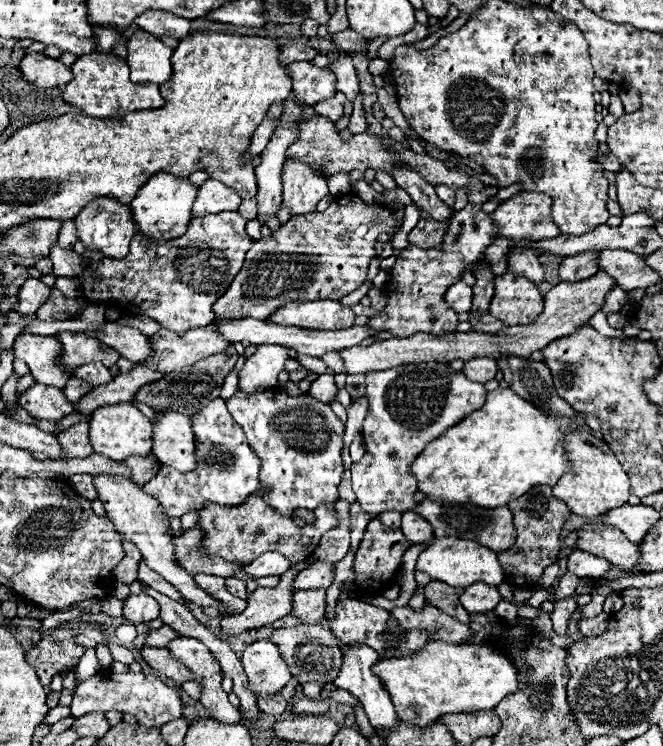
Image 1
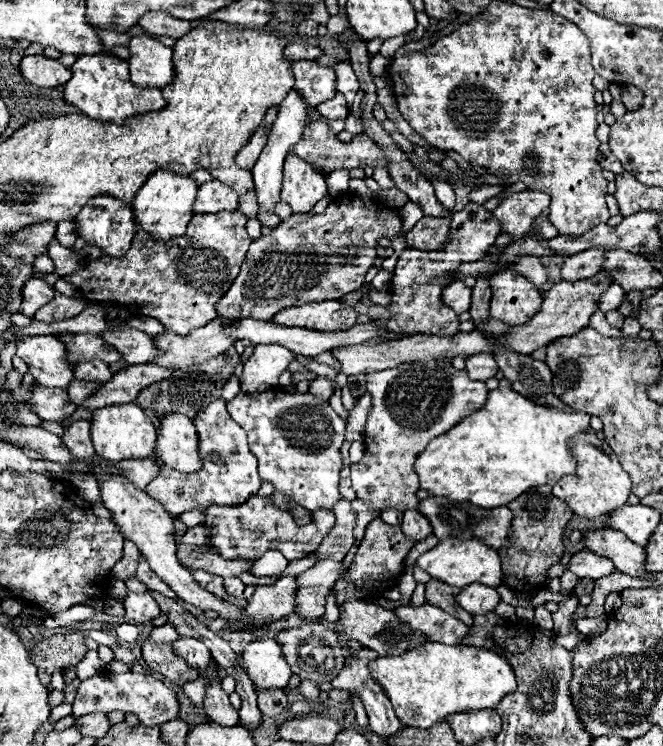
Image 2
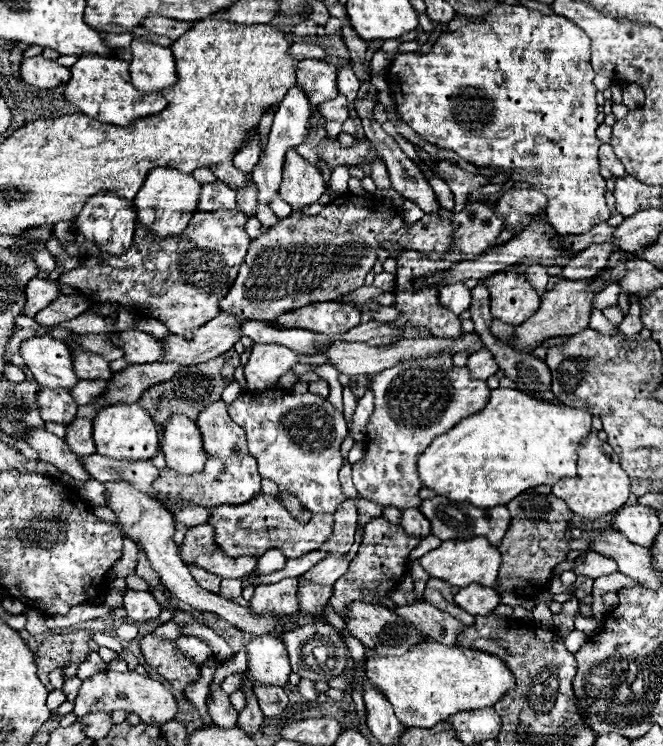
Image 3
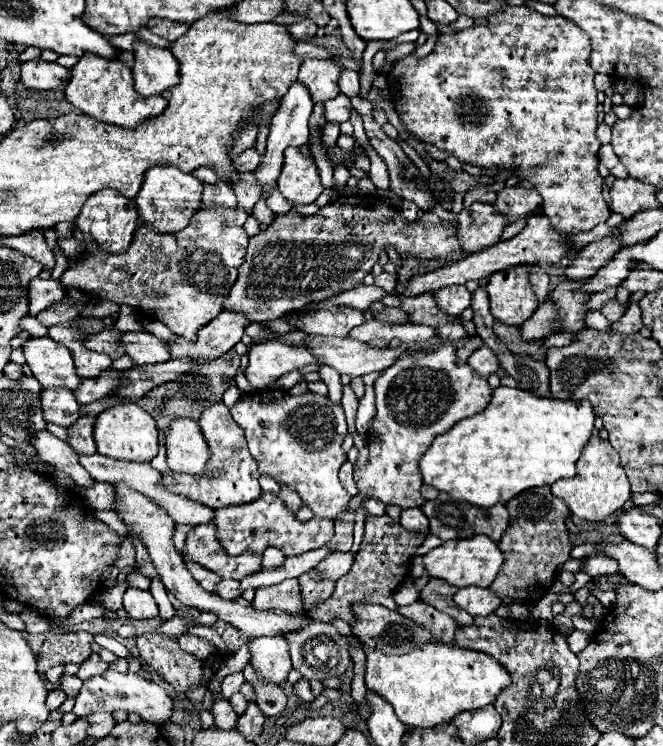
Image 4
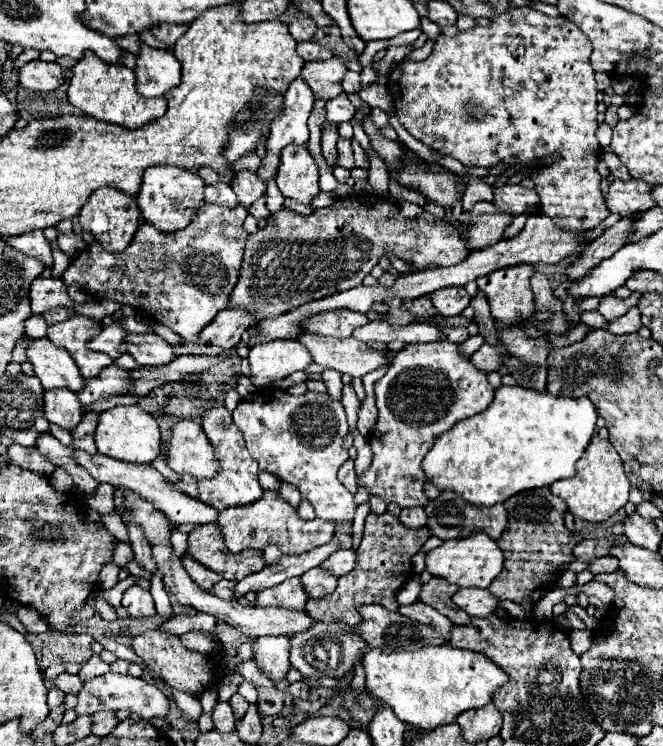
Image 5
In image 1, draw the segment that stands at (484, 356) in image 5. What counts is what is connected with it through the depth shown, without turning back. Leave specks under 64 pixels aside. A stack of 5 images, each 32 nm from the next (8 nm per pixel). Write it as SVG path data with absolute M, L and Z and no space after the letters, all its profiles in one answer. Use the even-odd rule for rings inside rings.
M474 358L468 364L464 364L464 374L468 376L468 380L476 380L476 382L488 382L496 376L498 364L494 358Z

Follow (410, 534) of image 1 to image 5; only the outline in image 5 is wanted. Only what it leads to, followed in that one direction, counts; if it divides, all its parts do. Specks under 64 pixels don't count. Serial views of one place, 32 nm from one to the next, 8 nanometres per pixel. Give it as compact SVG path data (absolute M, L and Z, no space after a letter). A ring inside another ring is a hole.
M414 506L414 508L402 508L400 512L400 522L406 526L406 528L424 528L426 526L426 514L420 506Z

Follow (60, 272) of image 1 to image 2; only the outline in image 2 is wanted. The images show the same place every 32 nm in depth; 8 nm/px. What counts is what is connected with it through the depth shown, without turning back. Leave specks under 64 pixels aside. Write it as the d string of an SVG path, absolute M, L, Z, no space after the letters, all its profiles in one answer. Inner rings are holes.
M56 240L48 248L48 256L54 260L54 272L58 276L68 276L68 274L74 274L74 272L82 270L82 260L74 260L72 250L62 248Z

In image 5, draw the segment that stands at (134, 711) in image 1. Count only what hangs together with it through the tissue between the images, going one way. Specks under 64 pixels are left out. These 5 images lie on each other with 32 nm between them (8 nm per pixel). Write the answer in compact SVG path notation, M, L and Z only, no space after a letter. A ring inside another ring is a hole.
M108 672L104 676L96 676L92 680L86 680L82 690L78 692L78 704L74 708L74 712L78 716L88 716L100 710L128 710L138 714L142 720L146 722L154 722L158 718L166 718L170 714L170 698L166 696L166 692L156 686L146 682L144 678L132 676L132 674L116 674L116 672Z

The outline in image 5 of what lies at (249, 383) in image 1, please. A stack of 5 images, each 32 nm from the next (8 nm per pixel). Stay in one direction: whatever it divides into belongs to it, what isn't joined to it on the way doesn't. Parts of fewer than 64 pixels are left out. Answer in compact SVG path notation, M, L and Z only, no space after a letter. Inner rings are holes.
M272 340L268 344L256 344L250 348L250 380L256 388L270 386L284 376L304 370L314 360L310 352L292 340Z

